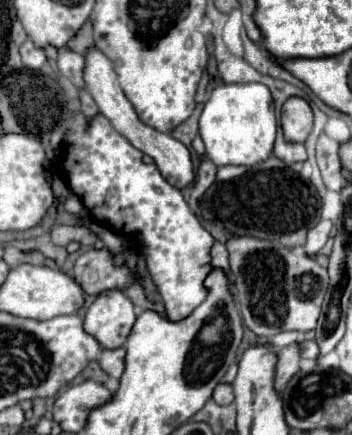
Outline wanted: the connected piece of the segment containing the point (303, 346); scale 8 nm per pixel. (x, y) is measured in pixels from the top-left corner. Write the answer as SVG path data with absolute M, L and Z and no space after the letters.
M300 341L300 355L302 359L316 359L318 357L318 345L314 341Z

